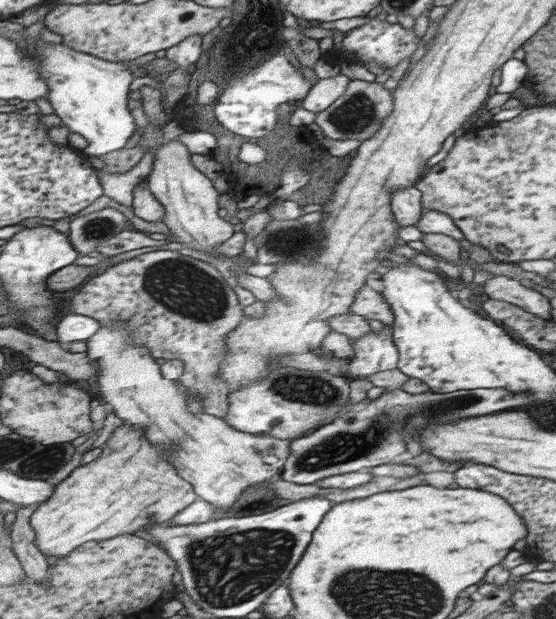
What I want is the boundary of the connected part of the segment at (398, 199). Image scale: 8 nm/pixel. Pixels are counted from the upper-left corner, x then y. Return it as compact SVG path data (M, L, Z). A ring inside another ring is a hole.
M415 186L396 188L392 193L392 208L396 222L404 227L418 225L418 220L425 211L421 204L421 190Z

